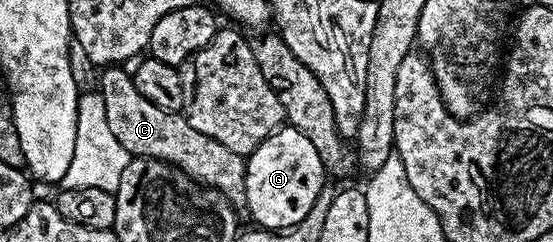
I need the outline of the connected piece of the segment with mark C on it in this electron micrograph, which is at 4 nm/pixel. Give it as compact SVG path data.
M111 65L99 76L98 94L105 101L105 117L109 117L109 129L121 145L132 157L140 159L160 159L181 168L188 177L205 187L213 187L220 191L232 204L244 202L245 173L247 165L244 156L233 153L233 149L225 149L221 141L213 141L213 137L205 137L189 125L186 114L177 111L157 109L153 101L145 101L141 93L137 93L137 85L130 74L123 72L119 65Z

